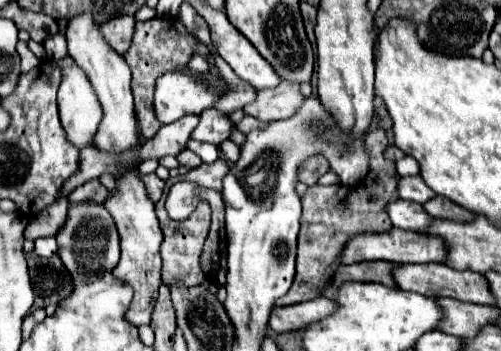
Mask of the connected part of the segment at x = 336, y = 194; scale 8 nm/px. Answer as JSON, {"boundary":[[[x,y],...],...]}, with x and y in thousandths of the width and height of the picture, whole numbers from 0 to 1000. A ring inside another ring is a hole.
{"boundary":[[[762,365],[743,370],[731,387],[731,433],[739,439],[739,490],[719,530],[707,530],[687,564],[683,604],[683,530],[619,530],[603,558],[603,621],[599,621],[599,678],[595,678],[595,735],[591,735],[591,792],[575,838],[551,855],[555,872],[579,872],[643,843],[651,803],[667,792],[675,758],[683,752],[683,712],[691,689],[715,667],[762,667],[782,655],[782,632],[770,610],[770,581],[794,570],[794,490],[786,462],[766,450],[770,433],[770,376]]]}

